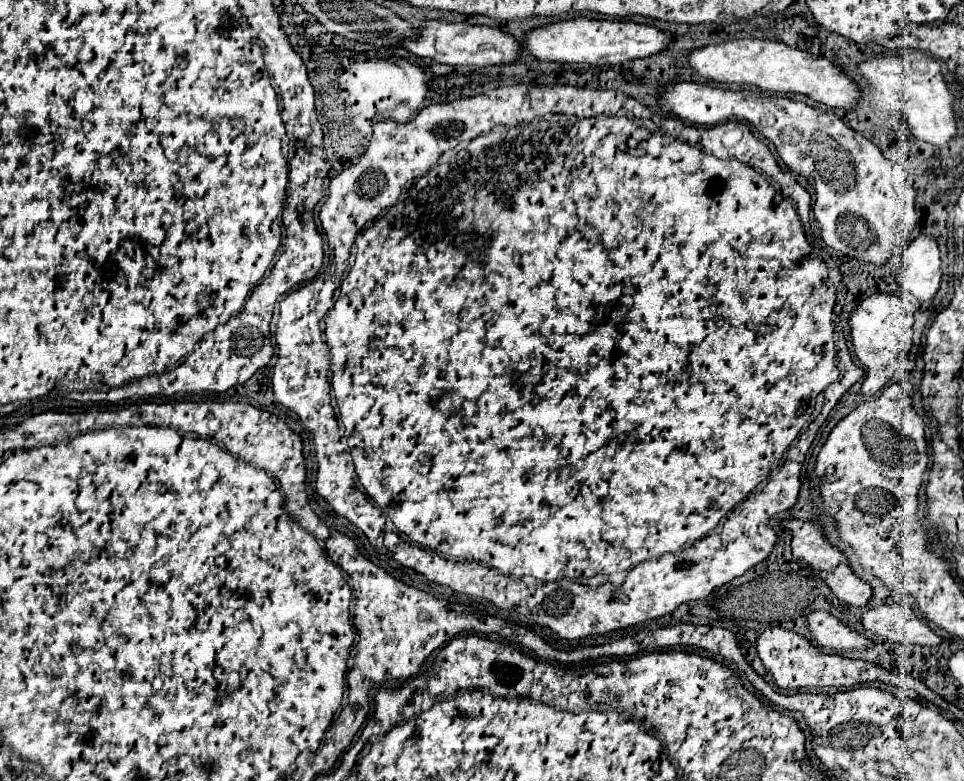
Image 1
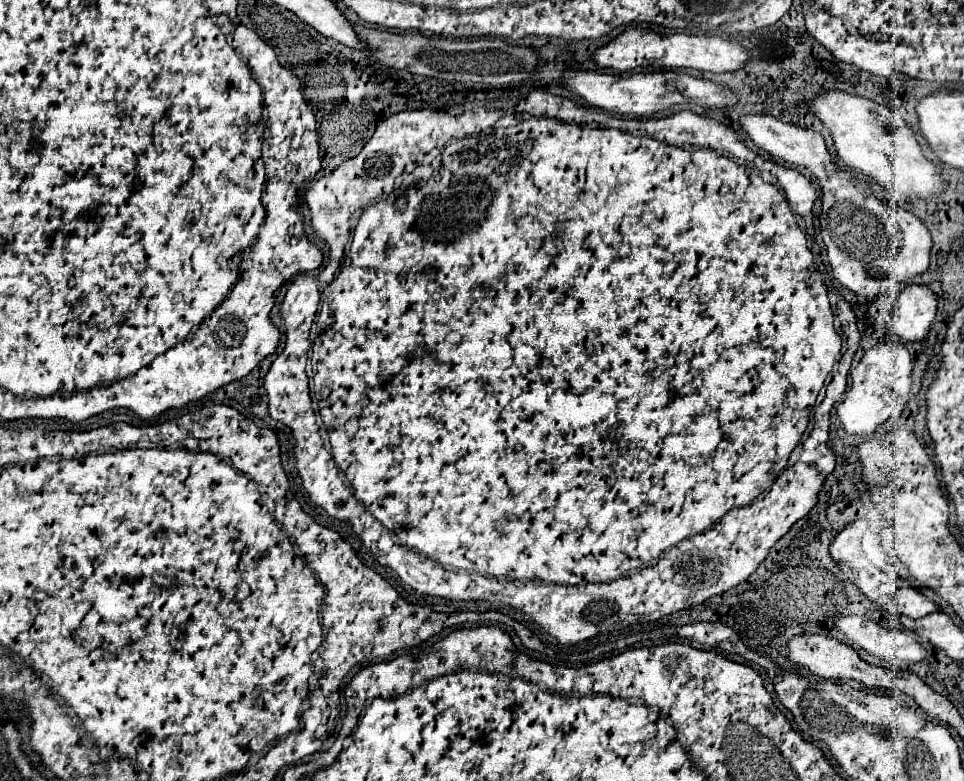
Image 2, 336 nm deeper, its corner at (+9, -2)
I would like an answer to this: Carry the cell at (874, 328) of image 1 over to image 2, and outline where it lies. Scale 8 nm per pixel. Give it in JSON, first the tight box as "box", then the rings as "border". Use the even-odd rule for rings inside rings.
{"box":[836,343,914,435],"border":[[[878,343],[866,351],[856,369],[852,369],[852,387],[846,393],[846,399],[836,409],[844,431],[850,435],[872,435],[878,425],[886,423],[890,417],[900,415],[910,401],[912,367],[914,363],[910,353],[900,343]]]}

